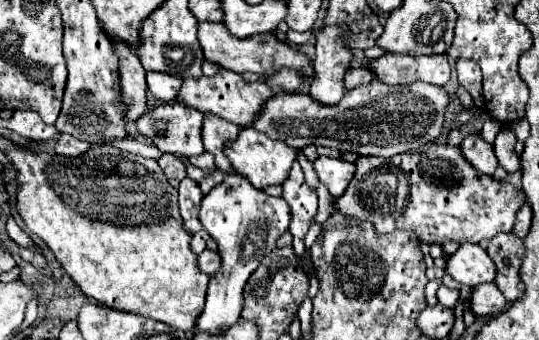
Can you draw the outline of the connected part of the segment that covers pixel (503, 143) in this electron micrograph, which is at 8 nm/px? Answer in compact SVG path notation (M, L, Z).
M501 128L495 138L495 156L499 160L499 166L505 168L507 172L517 172L521 168L519 156L513 150L515 142L517 140L515 140L515 134L511 132L511 128Z

